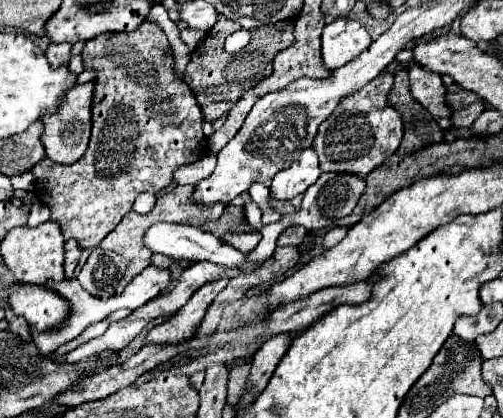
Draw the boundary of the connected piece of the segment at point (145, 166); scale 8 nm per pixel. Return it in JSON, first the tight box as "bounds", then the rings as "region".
{"bounds":[31,21,209,249],"region":[[[145,21],[137,31],[131,31],[131,33],[105,33],[101,37],[95,37],[91,41],[85,43],[83,51],[81,51],[81,57],[83,57],[83,65],[85,69],[93,69],[95,71],[95,91],[93,91],[93,105],[91,105],[91,119],[93,119],[93,127],[91,127],[91,141],[89,141],[89,147],[87,147],[87,153],[73,165],[59,165],[59,163],[53,163],[49,157],[41,159],[35,169],[31,171],[35,175],[35,187],[37,187],[37,193],[39,193],[39,199],[51,209],[51,219],[61,227],[63,231],[63,237],[65,239],[77,239],[79,247],[83,249],[95,249],[119,223],[121,219],[131,211],[133,207],[133,201],[137,199],[137,195],[145,193],[145,191],[151,191],[155,195],[159,195],[161,191],[165,191],[171,183],[173,183],[173,173],[181,167],[181,165],[191,165],[199,159],[203,159],[209,149],[205,147],[205,135],[203,135],[203,115],[201,115],[201,109],[193,97],[193,91],[181,81],[181,77],[175,73],[175,61],[173,61],[173,49],[165,37],[165,33],[161,31],[161,27],[157,23],[151,23],[151,21]]]}

